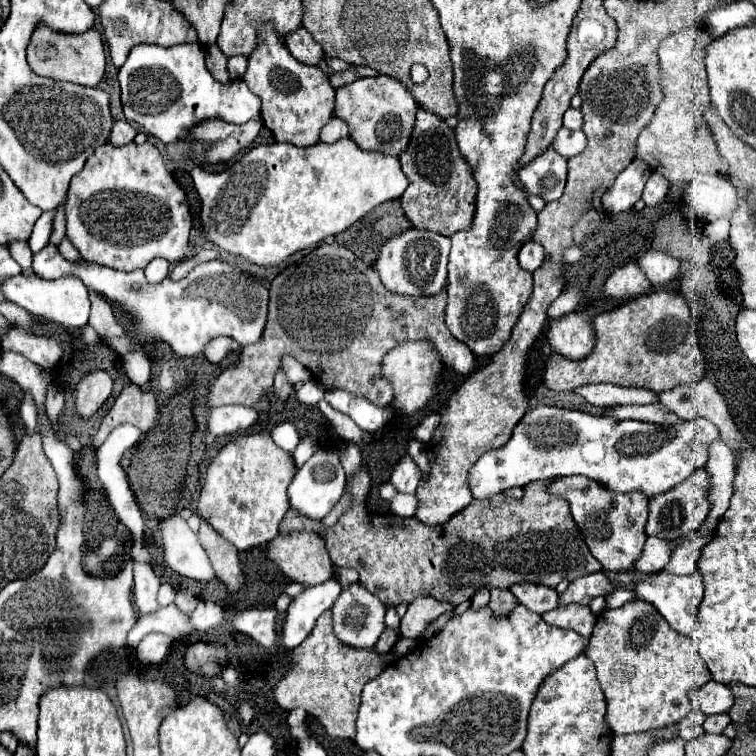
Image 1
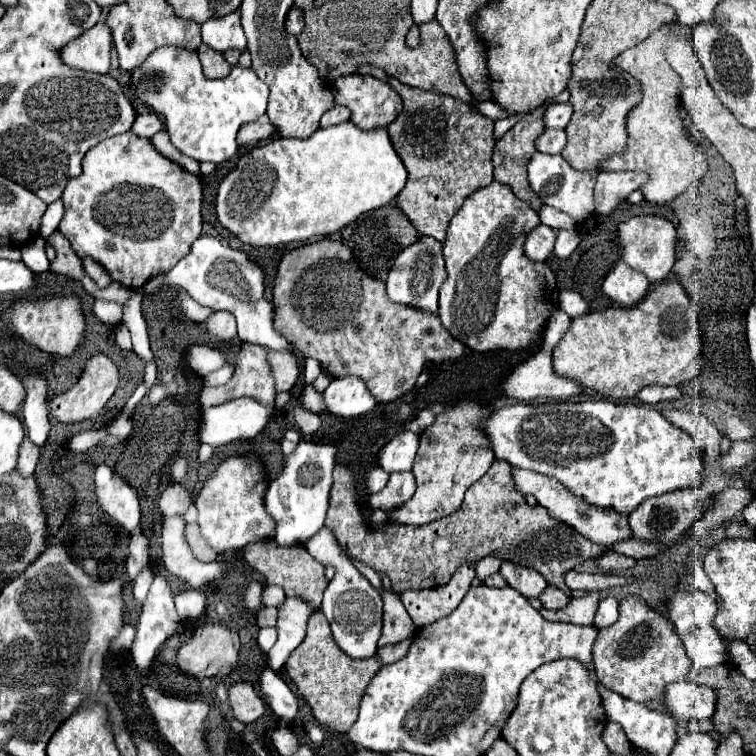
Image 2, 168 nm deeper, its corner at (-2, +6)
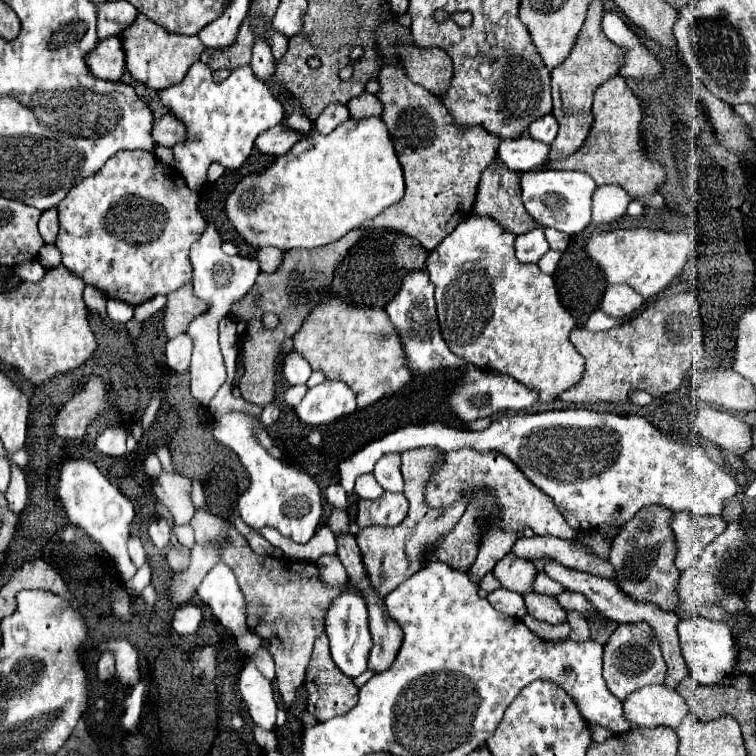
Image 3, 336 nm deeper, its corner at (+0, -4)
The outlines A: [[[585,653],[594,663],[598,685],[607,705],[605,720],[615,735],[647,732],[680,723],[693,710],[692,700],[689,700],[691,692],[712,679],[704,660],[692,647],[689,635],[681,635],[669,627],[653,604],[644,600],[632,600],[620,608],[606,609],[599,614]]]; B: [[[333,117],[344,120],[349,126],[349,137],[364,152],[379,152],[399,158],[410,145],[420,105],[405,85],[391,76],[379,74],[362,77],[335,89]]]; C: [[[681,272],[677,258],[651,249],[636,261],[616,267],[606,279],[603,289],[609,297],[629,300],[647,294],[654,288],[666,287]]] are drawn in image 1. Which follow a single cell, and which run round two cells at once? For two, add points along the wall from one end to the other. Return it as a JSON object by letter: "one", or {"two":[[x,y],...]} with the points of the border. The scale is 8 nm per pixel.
{"A":"one","B":"one","C":{"two":[[636,261],[645,275],[652,288]]}}

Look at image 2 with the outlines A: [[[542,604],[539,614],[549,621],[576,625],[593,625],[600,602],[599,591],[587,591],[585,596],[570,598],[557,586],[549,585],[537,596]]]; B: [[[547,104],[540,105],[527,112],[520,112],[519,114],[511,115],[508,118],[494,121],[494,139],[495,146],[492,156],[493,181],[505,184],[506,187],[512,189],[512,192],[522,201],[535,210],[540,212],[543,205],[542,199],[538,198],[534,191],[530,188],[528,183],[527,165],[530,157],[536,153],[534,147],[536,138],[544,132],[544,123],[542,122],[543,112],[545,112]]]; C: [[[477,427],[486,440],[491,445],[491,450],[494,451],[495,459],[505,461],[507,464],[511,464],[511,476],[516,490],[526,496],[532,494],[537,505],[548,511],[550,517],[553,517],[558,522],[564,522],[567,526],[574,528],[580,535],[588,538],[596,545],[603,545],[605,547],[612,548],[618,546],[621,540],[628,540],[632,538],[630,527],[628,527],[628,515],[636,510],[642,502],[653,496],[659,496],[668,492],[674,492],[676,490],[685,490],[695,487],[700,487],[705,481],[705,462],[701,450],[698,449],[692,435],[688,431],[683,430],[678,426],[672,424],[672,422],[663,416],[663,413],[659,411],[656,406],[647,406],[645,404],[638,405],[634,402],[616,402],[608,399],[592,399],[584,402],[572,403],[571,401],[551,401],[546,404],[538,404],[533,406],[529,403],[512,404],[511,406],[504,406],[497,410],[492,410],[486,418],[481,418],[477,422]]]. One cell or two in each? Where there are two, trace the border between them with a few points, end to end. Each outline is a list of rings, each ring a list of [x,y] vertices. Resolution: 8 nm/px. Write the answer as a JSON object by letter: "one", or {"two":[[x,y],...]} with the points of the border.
{"A":{"two":[[571,598],[564,607],[558,609],[542,607]]},"B":{"two":[[530,112],[524,113],[495,142]]},"C":{"two":[[511,466],[555,477],[583,501],[627,515]]}}

